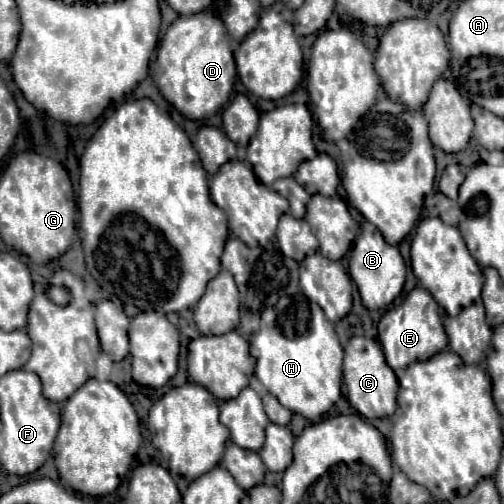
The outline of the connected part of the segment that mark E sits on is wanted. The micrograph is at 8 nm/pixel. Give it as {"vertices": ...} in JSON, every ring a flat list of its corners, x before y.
{"vertices":[[422,287,412,289,399,304,384,313,378,323,378,339,382,343,386,362,392,369,404,369,414,361,424,361,434,353,444,351,448,345,448,339,438,315,438,305,434,297]]}

